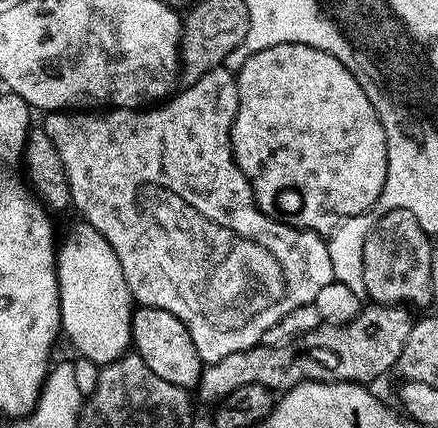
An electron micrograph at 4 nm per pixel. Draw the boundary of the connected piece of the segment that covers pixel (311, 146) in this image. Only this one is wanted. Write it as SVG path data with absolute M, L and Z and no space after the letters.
M281 44L280 46L268 46L268 50L257 49L249 54L251 56L242 60L242 69L236 73L238 109L232 126L230 145L234 151L234 161L238 163L244 178L248 178L248 182L252 186L254 201L258 209L266 216L284 218L285 223L294 228L303 228L319 234L329 234L337 230L341 224L345 224L346 220L353 216L367 215L371 211L369 208L373 209L380 198L382 179L387 174L388 158L384 126L380 122L372 102L368 102L368 94L364 94L360 82L356 82L356 78L352 78L352 74L344 66L344 62L340 62L336 58L332 58L332 54L328 54L324 50L316 50L312 46Z

